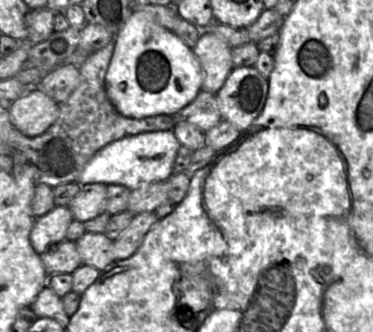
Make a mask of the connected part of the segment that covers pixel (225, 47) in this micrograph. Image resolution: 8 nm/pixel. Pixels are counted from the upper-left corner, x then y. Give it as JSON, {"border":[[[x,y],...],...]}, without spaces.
{"border":[[[201,30],[191,50],[203,69],[202,90],[216,95],[234,68],[232,48],[211,30]]]}

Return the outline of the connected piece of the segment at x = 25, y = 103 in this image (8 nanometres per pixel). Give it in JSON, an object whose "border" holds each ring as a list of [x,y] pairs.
{"border":[[[33,89],[10,103],[11,122],[25,136],[45,133],[59,116],[59,104],[38,89]]]}

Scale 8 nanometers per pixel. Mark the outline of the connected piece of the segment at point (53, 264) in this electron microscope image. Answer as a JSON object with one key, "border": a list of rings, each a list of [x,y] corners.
{"border":[[[67,239],[40,254],[40,258],[49,275],[72,274],[82,264],[76,243]]]}

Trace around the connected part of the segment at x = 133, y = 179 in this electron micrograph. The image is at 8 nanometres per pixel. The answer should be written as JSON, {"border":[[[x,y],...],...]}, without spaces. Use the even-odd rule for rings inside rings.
{"border":[[[173,130],[144,132],[126,136],[103,147],[87,163],[77,179],[81,186],[92,183],[123,185],[130,190],[152,182],[167,181],[180,147]]]}

